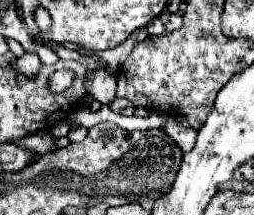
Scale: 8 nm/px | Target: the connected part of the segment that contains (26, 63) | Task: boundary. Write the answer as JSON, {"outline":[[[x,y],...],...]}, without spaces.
{"outline":[[[26,52],[26,54],[18,60],[16,68],[18,68],[18,72],[22,72],[22,74],[26,74],[26,76],[36,76],[36,74],[40,72],[42,64],[40,64],[40,60],[38,60],[36,54]]]}

